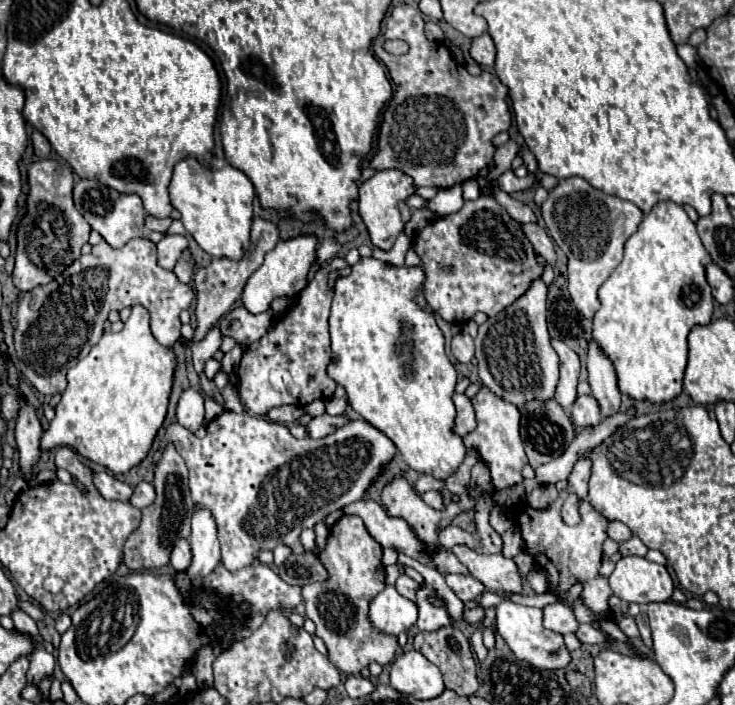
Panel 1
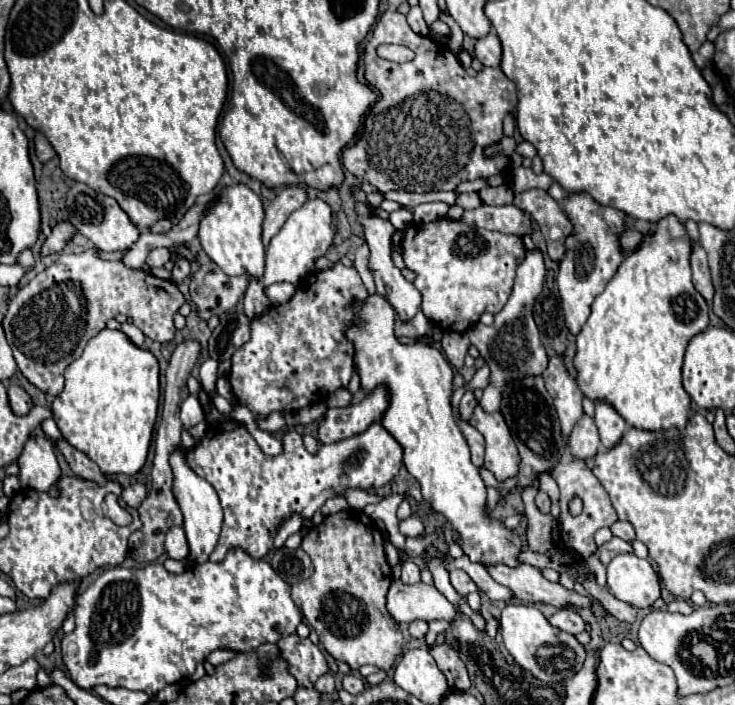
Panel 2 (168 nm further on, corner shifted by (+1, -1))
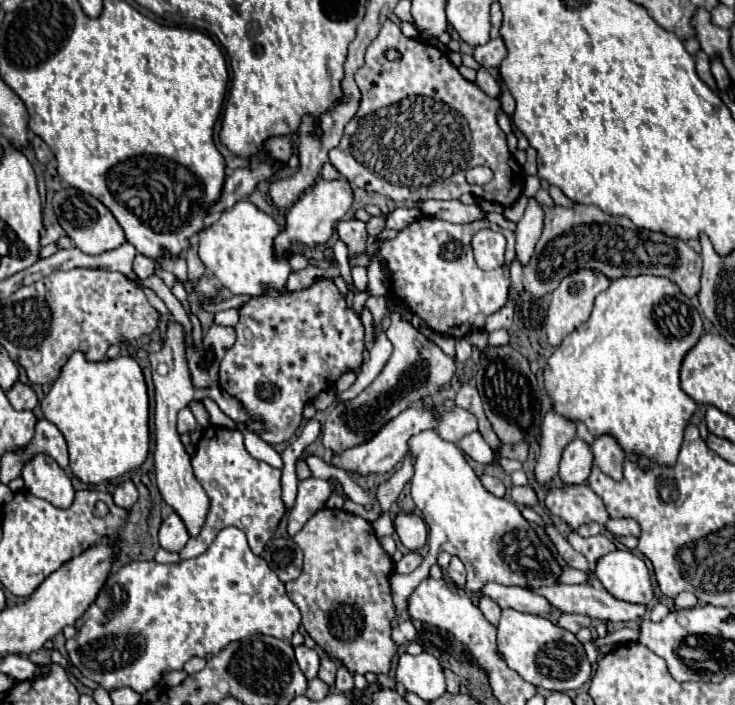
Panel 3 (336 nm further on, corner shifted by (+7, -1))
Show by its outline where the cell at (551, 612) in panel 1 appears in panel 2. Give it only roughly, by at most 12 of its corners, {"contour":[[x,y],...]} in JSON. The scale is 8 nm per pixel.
{"contour":[[560,609],[548,621],[572,635],[586,627],[574,609]]}

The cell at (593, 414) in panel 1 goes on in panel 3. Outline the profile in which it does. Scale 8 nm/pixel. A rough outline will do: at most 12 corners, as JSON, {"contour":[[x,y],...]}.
{"contour":[[574,439],[560,461],[566,485],[584,483],[592,469],[592,449]]}

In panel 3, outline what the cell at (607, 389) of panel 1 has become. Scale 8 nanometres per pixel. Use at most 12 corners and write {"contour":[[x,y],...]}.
{"contour":[[612,435],[592,443],[594,463],[612,479],[622,479],[624,449]]}

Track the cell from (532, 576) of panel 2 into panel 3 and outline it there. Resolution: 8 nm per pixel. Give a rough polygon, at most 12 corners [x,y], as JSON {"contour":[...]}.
{"contour":[[602,585],[526,587],[562,613],[630,621],[646,613]]}

